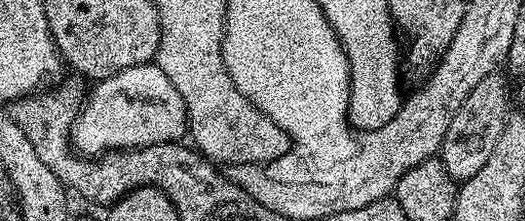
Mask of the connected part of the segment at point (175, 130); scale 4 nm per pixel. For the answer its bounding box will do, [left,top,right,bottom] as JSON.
[71,62,189,157]

